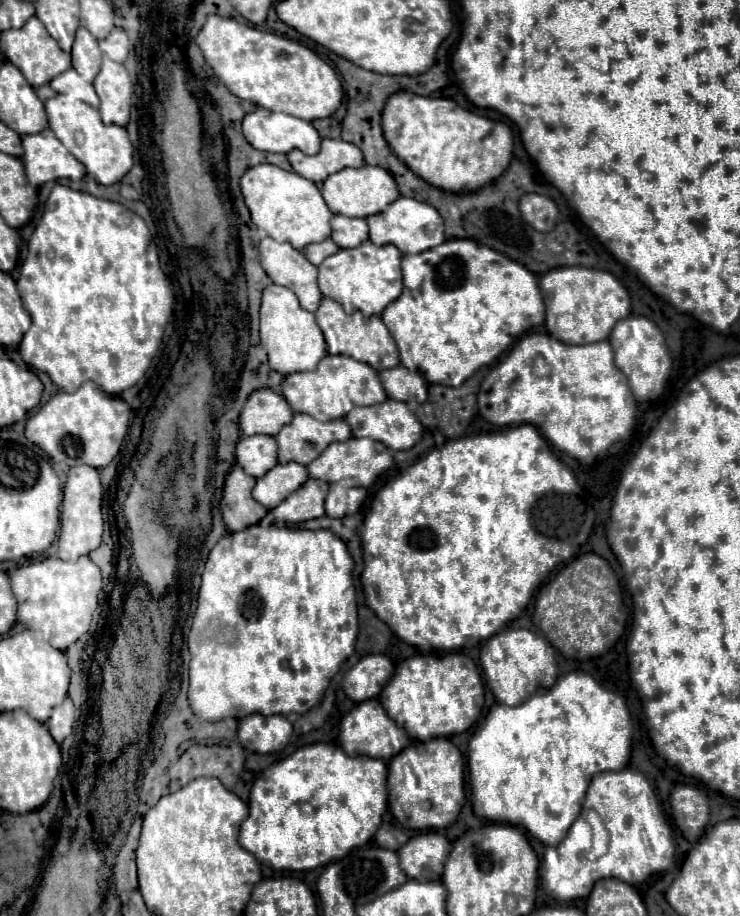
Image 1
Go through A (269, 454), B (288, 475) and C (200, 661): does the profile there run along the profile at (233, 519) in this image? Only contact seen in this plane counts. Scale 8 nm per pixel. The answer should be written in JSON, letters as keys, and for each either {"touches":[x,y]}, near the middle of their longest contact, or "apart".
{"A":{"touches":[245,471]},"B":{"touches":[255,499]},"C":{"touches":[245,528]}}

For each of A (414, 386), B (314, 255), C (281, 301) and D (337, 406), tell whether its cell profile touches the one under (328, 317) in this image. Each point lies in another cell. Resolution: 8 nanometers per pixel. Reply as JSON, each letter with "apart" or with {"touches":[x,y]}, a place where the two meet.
{"A":{"touches":[389,368]},"B":"apart","C":{"touches":[319,328]},"D":{"touches":[356,360]}}

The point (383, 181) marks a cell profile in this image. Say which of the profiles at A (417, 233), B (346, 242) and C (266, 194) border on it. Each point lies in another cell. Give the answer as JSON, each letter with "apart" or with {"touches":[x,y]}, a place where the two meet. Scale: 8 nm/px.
{"A":{"touches":[385,209]},"B":{"touches":[349,216]},"C":{"touches":[324,200]}}

